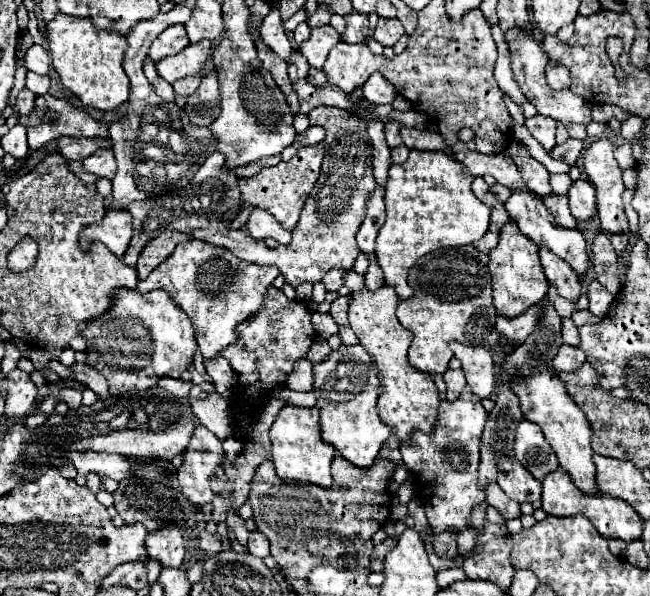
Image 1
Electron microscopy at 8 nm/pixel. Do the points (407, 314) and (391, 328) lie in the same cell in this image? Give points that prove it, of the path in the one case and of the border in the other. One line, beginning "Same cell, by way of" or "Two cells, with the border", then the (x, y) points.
Two cells, with the border (400, 299), (396, 310), (397, 319), (405, 329), (411, 331), (414, 335), (408, 350), (409, 365), (417, 371), (433, 376)

